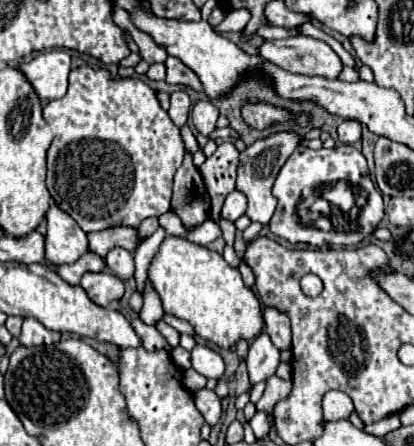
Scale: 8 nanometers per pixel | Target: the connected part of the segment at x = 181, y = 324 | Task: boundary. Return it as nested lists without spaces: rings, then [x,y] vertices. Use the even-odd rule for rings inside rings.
[[[164,314],[162,320],[167,324],[172,325],[178,333],[188,333],[188,335],[192,335],[192,337],[194,337],[194,329],[192,329],[186,321],[182,321],[182,319],[178,319],[168,314]]]

